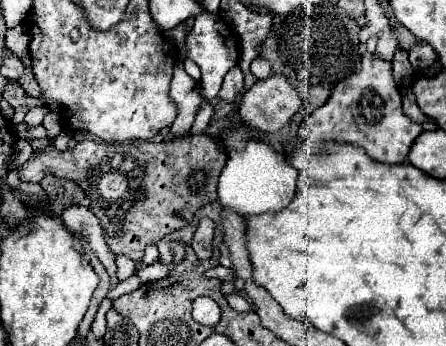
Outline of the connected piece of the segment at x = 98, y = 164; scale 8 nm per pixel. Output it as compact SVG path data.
M186 135L162 143L144 143L142 147L80 141L68 151L58 151L50 145L34 153L22 165L20 175L22 181L36 183L46 173L78 181L92 199L90 209L106 229L110 249L116 255L140 261L148 243L190 225L202 205L218 199L216 185L226 159L222 141L210 135Z

